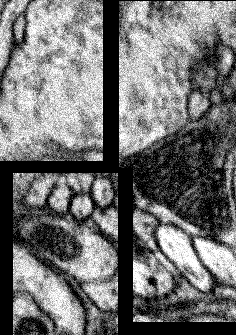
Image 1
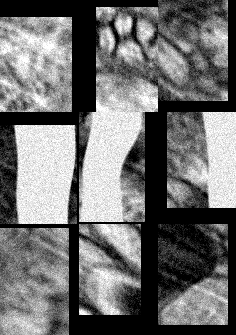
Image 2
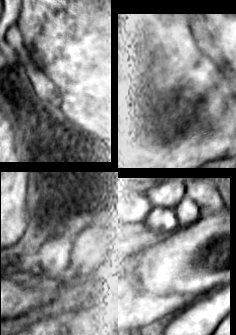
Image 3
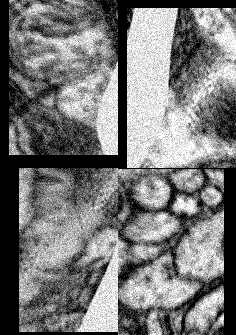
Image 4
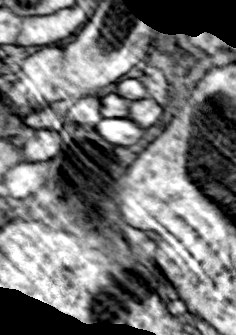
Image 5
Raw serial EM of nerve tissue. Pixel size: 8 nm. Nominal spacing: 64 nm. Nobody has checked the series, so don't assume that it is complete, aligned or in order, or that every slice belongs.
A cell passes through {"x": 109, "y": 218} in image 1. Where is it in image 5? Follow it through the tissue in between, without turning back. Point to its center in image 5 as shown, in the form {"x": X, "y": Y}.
{"x": 84, "y": 110}

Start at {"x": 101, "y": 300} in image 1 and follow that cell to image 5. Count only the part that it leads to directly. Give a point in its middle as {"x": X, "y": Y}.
{"x": 42, "y": 77}

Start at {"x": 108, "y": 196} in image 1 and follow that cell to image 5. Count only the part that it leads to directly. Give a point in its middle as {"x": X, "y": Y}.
{"x": 123, "y": 132}

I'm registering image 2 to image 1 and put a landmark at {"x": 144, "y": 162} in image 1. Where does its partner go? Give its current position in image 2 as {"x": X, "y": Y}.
{"x": 189, "y": 271}

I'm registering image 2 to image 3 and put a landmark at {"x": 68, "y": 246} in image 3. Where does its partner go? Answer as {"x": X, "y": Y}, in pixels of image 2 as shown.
{"x": 160, "y": 73}

